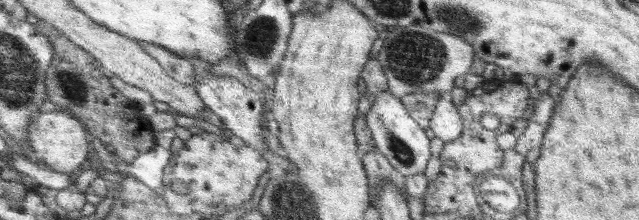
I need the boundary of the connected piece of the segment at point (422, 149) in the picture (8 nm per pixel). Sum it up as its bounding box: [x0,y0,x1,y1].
[365,89,430,178]

